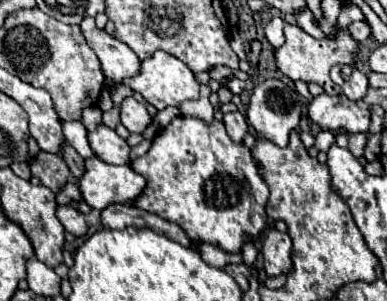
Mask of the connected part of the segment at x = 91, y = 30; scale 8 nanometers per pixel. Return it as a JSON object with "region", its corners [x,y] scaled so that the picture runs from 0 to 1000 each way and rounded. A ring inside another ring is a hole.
{"region":[[[222,53],[212,66],[207,100],[227,140],[227,153],[248,173],[264,213],[264,239],[274,259],[284,259],[295,279],[310,279],[326,259],[341,259],[362,239],[362,199],[357,186],[310,133],[274,113],[274,100],[253,100],[243,80],[243,60]]]}

